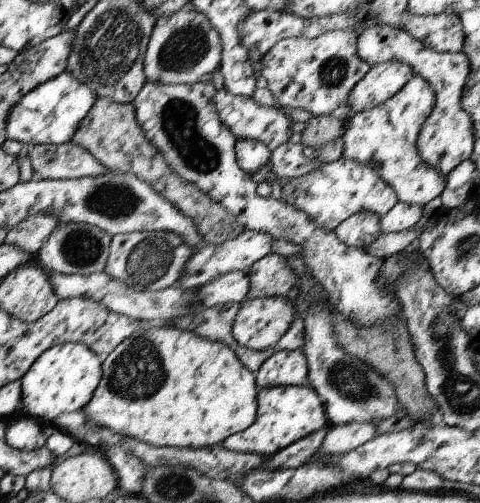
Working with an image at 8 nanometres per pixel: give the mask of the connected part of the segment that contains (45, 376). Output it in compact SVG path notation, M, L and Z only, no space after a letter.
M67 343L55 345L47 349L30 366L30 369L21 377L21 409L23 414L39 421L46 419L51 424L60 413L70 413L82 409L92 399L100 380L102 379L103 360L94 353L86 344Z

